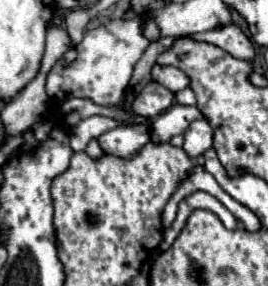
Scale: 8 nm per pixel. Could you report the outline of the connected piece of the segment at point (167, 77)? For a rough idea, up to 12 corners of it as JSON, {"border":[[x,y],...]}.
{"border":[[153,65],[153,81],[173,93],[189,85],[177,67]]}

